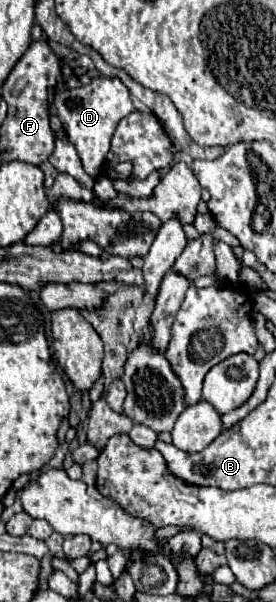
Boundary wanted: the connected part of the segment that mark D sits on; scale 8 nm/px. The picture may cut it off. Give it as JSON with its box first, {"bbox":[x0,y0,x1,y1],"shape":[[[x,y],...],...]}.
{"bbox":[54,78,134,178],"shape":[[[94,78],[88,86],[74,88],[74,90],[62,90],[54,98],[56,114],[64,126],[64,132],[68,140],[78,150],[78,156],[84,164],[86,174],[96,178],[100,174],[100,166],[104,164],[104,158],[110,150],[112,134],[118,126],[118,122],[134,112],[132,100],[128,96],[128,88],[118,78]]]}

